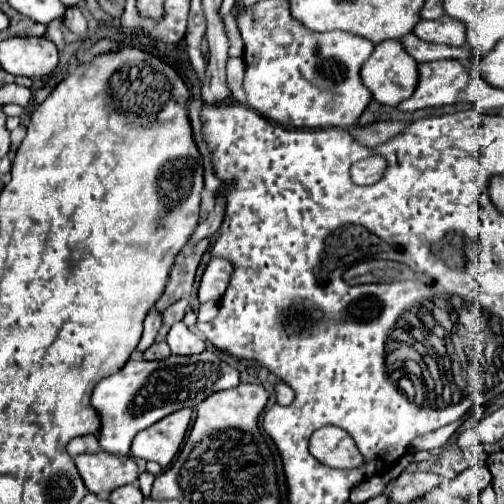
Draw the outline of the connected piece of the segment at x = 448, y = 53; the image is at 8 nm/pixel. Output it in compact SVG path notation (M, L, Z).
M407 34L401 38L403 48L421 64L421 62L433 62L433 60L443 60L443 58L451 58L451 60L471 60L473 52L467 46L445 46L445 44L431 44L431 42L423 42L419 40L415 34Z

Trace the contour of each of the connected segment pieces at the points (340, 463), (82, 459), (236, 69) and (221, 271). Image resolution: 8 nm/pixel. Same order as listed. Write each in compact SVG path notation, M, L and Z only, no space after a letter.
M336 426L315 431L309 440L309 450L319 462L331 468L361 468L365 464L351 436Z
M103 450L97 454L77 456L75 466L85 482L85 488L103 498L119 486L133 484L139 476L133 458L107 454Z
M229 58L227 60L227 86L233 99L240 104L246 102L246 94L243 92L243 76L245 76L243 58Z
M213 258L201 278L199 302L217 302L225 294L231 274L233 274L233 264L229 260Z

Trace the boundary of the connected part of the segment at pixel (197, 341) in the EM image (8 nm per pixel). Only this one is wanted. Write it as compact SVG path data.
M177 322L169 330L167 344L169 344L171 352L177 356L191 356L191 354L199 354L205 350L205 342L201 338L197 338L183 322Z

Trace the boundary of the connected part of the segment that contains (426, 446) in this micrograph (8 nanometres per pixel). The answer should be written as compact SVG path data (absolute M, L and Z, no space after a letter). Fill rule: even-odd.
M467 416L455 421L455 424L447 424L447 426L435 430L435 432L431 432L431 434L425 434L425 436L415 438L415 440L411 442L411 450L415 452L415 450L439 450L439 448L443 448L443 440L445 440L445 438L447 438L447 440L451 438L451 434L463 424L465 417Z

